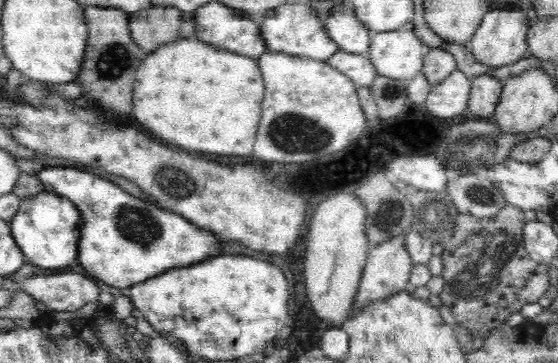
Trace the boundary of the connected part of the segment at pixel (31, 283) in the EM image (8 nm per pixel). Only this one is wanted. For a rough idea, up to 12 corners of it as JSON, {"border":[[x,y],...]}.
{"border":[[53,273],[18,285],[55,311],[77,311],[99,287],[79,273]]}

